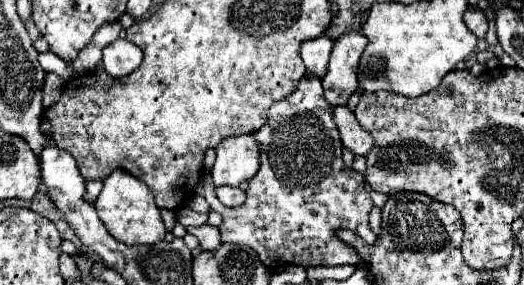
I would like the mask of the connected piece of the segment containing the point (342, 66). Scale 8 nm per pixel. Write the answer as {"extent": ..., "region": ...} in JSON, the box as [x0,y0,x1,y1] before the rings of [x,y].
{"extent":[322,28,366,106],"region":[[[362,28],[346,32],[340,40],[334,42],[328,72],[322,78],[324,98],[330,106],[346,106],[348,98],[358,90],[356,70],[364,48],[366,40],[362,36]]]}

